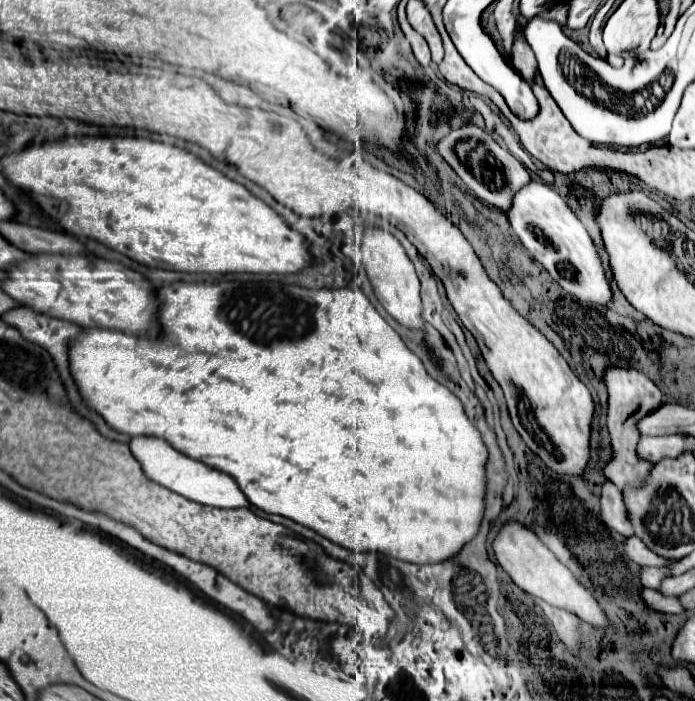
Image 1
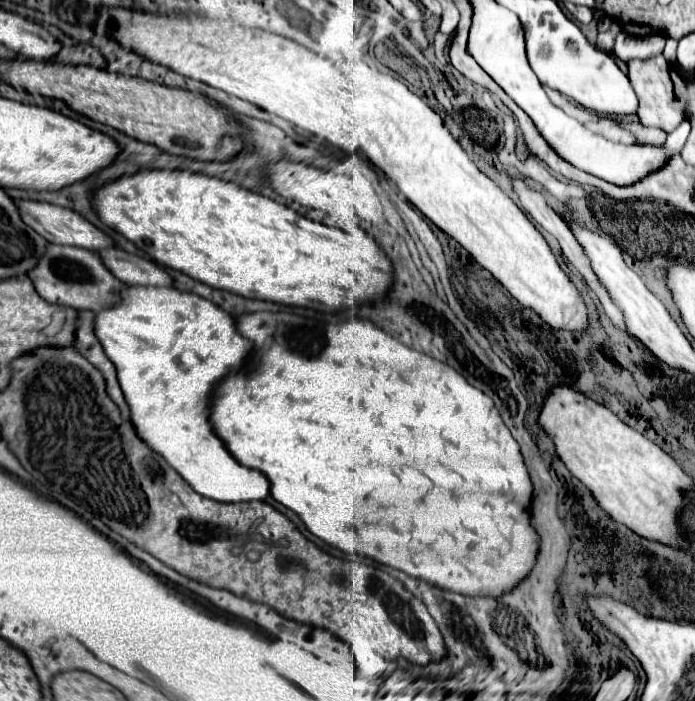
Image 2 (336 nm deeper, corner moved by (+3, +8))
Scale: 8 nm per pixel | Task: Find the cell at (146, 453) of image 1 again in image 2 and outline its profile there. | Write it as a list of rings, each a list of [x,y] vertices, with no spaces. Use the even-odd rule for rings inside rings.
[[[131,285],[121,293],[121,305],[95,313],[95,335],[99,337],[107,357],[117,367],[117,379],[123,389],[125,401],[131,409],[131,421],[137,435],[203,497],[239,503],[265,499],[269,495],[269,481],[261,471],[249,469],[235,461],[225,443],[215,435],[209,413],[211,395],[219,381],[243,369],[251,351],[251,341],[237,333],[235,319],[215,303],[179,291],[177,287],[139,287]]]

